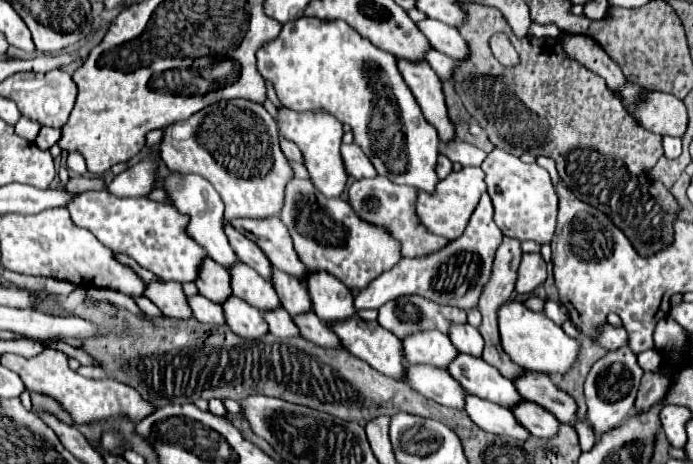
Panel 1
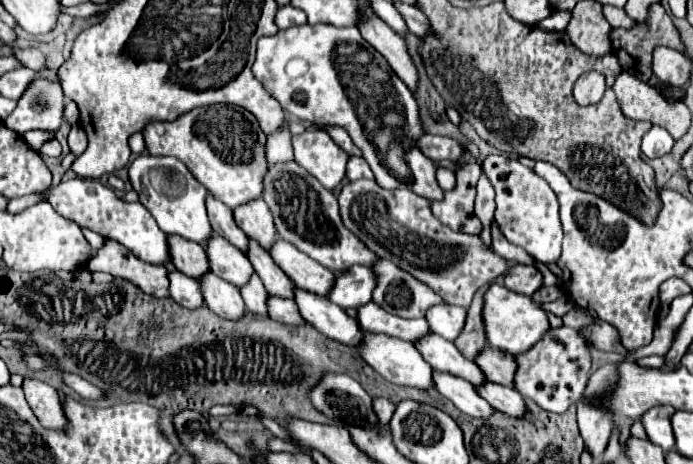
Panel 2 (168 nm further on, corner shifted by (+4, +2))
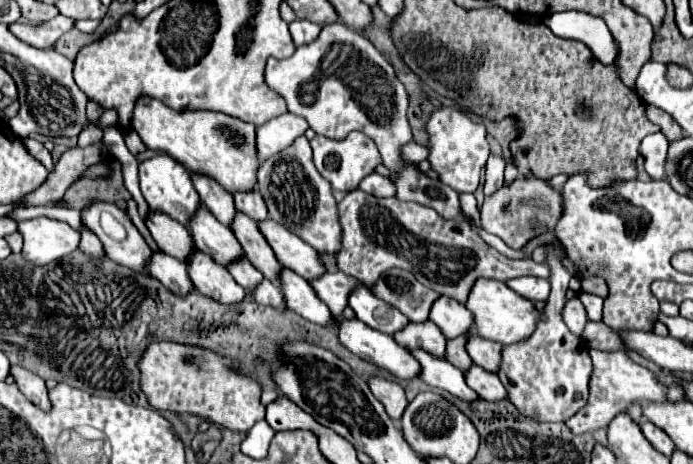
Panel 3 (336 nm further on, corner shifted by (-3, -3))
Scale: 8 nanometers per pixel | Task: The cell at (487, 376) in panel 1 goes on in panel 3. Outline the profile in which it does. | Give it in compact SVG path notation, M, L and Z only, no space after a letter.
M425 320L421 324L409 322L405 328L401 328L401 332L395 332L393 338L397 340L397 344L409 350L423 348L433 356L439 356L439 358L445 356L447 338L441 334L441 330L431 320Z

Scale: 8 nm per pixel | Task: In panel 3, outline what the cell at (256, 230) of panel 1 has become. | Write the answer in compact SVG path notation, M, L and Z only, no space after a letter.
M257 190L253 192L235 192L235 208L243 214L247 214L253 220L265 220L267 218L267 208L265 208L265 200L261 198L261 194Z

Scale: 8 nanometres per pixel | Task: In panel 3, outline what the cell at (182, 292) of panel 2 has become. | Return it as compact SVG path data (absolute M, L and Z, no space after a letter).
M161 250L153 252L149 264L145 264L145 270L175 294L185 294L193 288L185 262L173 256L165 256Z

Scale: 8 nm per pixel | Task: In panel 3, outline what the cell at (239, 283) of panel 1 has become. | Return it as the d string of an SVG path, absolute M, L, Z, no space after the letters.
M201 204L201 208L197 208L193 214L193 220L189 222L189 234L201 252L213 256L223 266L243 256L243 250L239 248L239 242L231 228L221 224L209 212L209 208L205 208L205 204Z

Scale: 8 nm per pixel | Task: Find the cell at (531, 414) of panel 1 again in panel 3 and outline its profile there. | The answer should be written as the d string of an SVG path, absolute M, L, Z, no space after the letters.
M475 364L465 372L465 380L467 380L469 388L473 388L481 398L485 398L489 402L507 398L505 386L501 384L499 376L493 372L485 372L483 368L477 368Z

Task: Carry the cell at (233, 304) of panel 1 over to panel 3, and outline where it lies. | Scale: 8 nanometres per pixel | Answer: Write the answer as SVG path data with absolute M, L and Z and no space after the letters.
M195 248L193 256L185 260L193 286L203 294L221 304L235 304L245 298L245 290L229 276L223 264L217 264L211 256L205 256Z

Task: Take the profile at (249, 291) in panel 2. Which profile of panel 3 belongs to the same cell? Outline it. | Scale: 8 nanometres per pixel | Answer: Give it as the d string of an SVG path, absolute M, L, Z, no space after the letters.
M245 256L227 264L227 270L235 278L235 282L241 284L245 290L255 288L263 280L263 274L257 268L253 268L253 264Z

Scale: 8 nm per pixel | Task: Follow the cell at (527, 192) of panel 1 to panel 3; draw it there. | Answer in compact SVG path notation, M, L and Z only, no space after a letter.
M549 244L549 248L551 252L545 262L551 268L551 296L541 310L541 320L537 322L533 336L529 336L529 340L521 340L521 344L503 346L501 368L497 370L497 376L505 384L507 400L511 400L523 416L533 416L537 422L565 422L587 404L593 364L587 344L573 336L563 322L561 308L567 302L565 294L571 276L561 264L563 252L555 244Z

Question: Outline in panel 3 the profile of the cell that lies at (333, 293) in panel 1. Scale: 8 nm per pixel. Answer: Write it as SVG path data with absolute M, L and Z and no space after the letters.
M263 220L257 222L259 232L265 236L269 246L273 248L277 260L281 266L291 268L295 274L303 276L305 280L317 278L325 272L325 266L319 258L319 254L305 244L299 236L289 232L285 226L277 224L275 220Z

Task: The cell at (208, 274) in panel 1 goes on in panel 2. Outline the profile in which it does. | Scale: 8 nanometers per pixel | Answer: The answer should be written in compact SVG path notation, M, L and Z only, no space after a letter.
M170 235L168 237L168 245L170 245L170 255L172 255L172 263L176 265L178 271L182 271L184 275L202 281L202 275L210 273L210 265L206 259L206 249L198 243L192 243L188 239L180 239L178 235Z

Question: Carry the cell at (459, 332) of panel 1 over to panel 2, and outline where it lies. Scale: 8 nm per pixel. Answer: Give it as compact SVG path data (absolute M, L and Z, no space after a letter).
M442 303L442 305L432 307L426 313L426 319L430 323L430 329L436 335L440 335L448 341L454 341L466 323L466 309L450 307L448 303Z

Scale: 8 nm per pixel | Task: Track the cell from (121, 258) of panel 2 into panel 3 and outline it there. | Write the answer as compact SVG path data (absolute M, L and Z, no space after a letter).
M89 202L83 210L81 210L81 220L83 224L97 234L97 238L101 240L103 248L105 248L105 254L115 260L117 264L121 266L127 266L127 268L133 268L137 272L145 272L145 262L149 260L151 256L151 248L149 244L143 240L143 236L139 234L139 230L133 226L131 218L127 216L125 210L117 208L115 204L111 202Z

